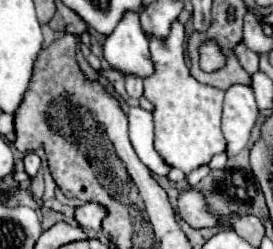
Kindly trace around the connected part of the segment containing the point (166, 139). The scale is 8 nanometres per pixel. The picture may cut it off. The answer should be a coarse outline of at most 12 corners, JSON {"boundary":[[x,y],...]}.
{"boundary":[[185,29],[147,35],[155,149],[187,175],[225,151],[225,93],[191,77]]}

